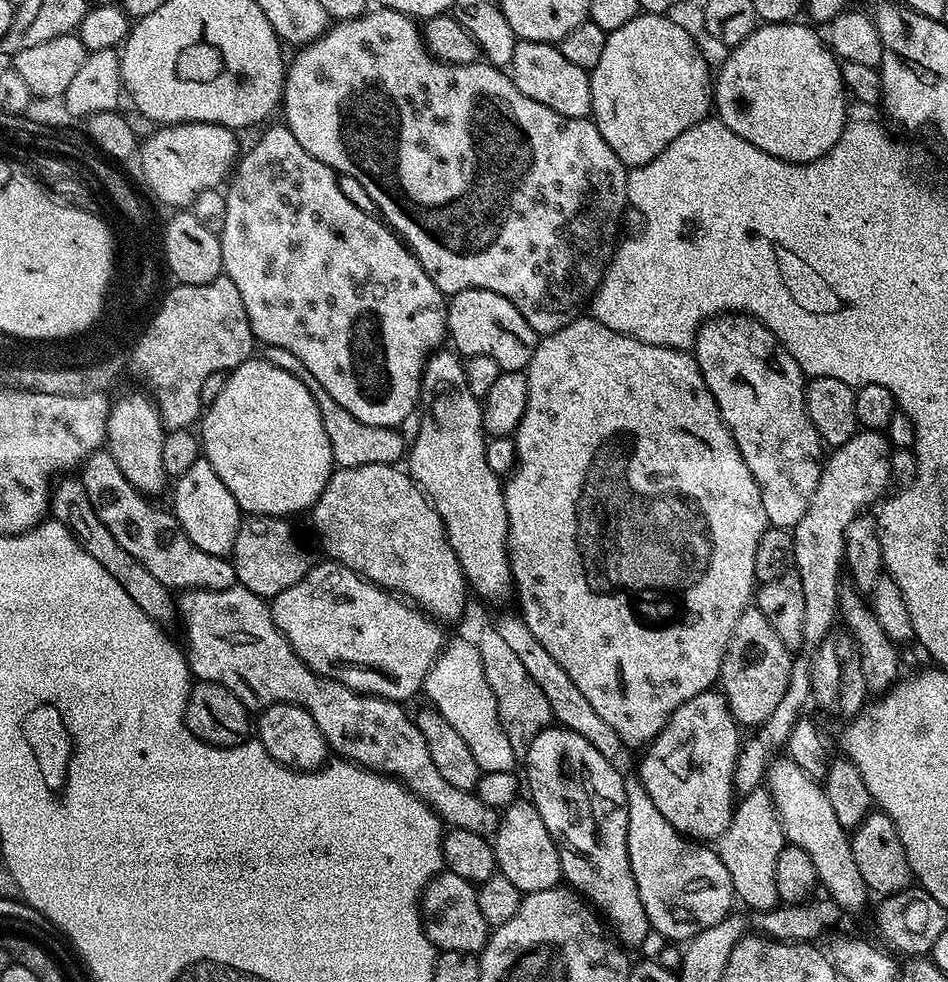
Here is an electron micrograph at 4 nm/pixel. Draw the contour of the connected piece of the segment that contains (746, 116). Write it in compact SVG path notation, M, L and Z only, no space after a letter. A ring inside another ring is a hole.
M785 22L783 24L761 23L757 28L749 34L741 44L735 45L729 51L725 64L722 65L714 76L714 112L724 125L730 130L734 130L734 134L738 134L738 138L746 138L746 142L750 142L750 146L758 146L758 150L766 150L766 154L770 154L779 160L785 160L791 164L809 164L811 160L817 160L822 154L826 154L834 146L834 142L838 142L838 138L842 134L846 117L844 117L844 100L846 101L846 89L844 79L840 73L841 61L835 52L828 47L825 37L815 32L815 27L807 28L801 22Z

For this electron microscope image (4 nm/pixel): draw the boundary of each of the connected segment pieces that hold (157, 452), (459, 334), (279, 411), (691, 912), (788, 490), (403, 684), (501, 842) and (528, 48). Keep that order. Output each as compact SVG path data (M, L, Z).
M128 392L120 401L113 403L108 412L108 434L106 450L118 462L118 470L126 474L126 482L149 498L159 497L164 483L170 477L162 470L162 442L165 426L160 421L160 412L151 395L140 392Z
M471 288L454 293L448 300L447 339L461 357L494 358L501 372L524 372L536 349L538 333L502 294Z
M263 358L242 362L225 375L222 394L207 405L198 424L198 435L203 459L208 460L214 474L226 482L226 490L234 494L234 502L238 502L244 514L292 518L295 512L307 513L334 471L330 438L318 406L314 398L310 398L310 390L306 390L294 374L278 370L278 366Z
M625 775L624 789L628 799L627 853L630 854L630 866L634 870L634 882L638 882L638 894L642 894L642 906L646 906L650 928L669 941L688 942L702 931L721 923L733 911L734 893L730 874L726 874L726 866L722 866L715 847L689 840L674 826L670 826L666 818L662 818L658 806L650 802L650 794L646 794L639 775Z
M729 312L705 320L694 333L694 355L710 394L714 394L714 402L724 425L730 430L750 474L754 474L754 482L758 482L762 494L762 510L766 510L769 525L789 530L795 528L802 514L806 514L810 498L814 498L822 467L822 441L806 410L806 377L803 370L781 346L780 339L761 320L739 312Z
M328 558L325 561L325 564L313 563L308 573L294 582L290 590L282 590L282 594L271 597L272 620L276 629L288 639L294 654L298 654L298 658L320 676L342 682L342 686L350 686L350 690L364 692L367 696L408 702L415 692L423 689L424 679L445 647L446 639L440 629L443 627L407 599L371 584L365 576L337 560Z
M518 798L503 809L494 847L499 875L510 878L521 894L550 890L561 883L562 862L558 858L558 846L554 846L554 838L550 838L550 830L546 830L546 822L542 822L542 814L538 814L531 799Z
M517 40L514 46L514 58L510 65L510 75L514 86L526 98L534 98L534 102L542 102L542 106L550 106L563 116L570 118L588 118L592 115L592 81L590 73L582 70L582 66L573 66L556 44L546 42L530 42Z

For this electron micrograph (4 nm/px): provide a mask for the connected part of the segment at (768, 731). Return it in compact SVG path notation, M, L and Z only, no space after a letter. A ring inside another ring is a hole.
M797 655L792 662L792 673L790 674L790 682L786 682L786 694L782 694L782 699L778 702L778 707L770 714L770 718L766 718L766 722L759 725L755 729L752 736L743 741L740 745L740 753L736 759L736 766L734 768L734 782L732 783L733 789L740 796L750 794L756 788L761 787L765 783L768 775L768 765L772 763L776 752L787 745L790 738L790 730L794 730L794 722L798 722L802 718L800 712L804 708L804 703L811 701L812 688L811 688L811 672L812 672L812 656Z

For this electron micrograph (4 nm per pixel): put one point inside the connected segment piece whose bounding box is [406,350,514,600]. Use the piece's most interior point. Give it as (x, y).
(447, 461)

